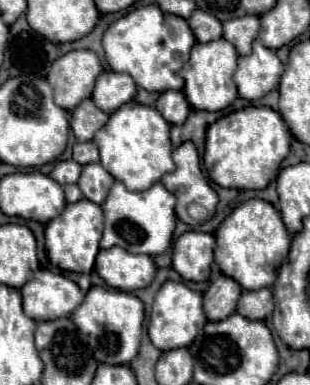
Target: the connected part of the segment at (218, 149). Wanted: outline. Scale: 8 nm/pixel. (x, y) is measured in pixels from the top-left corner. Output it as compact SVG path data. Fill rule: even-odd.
M247 106L221 116L207 128L205 168L209 178L225 188L261 190L277 178L281 162L289 154L291 132L285 120L267 106Z

